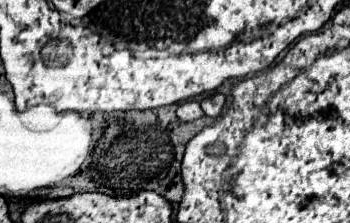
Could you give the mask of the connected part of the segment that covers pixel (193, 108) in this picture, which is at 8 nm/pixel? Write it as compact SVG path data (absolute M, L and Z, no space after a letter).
M189 100L189 102L183 102L179 108L177 108L177 116L179 120L185 120L185 122L191 122L191 120L197 120L203 116L203 110L199 106L199 102L195 100Z

